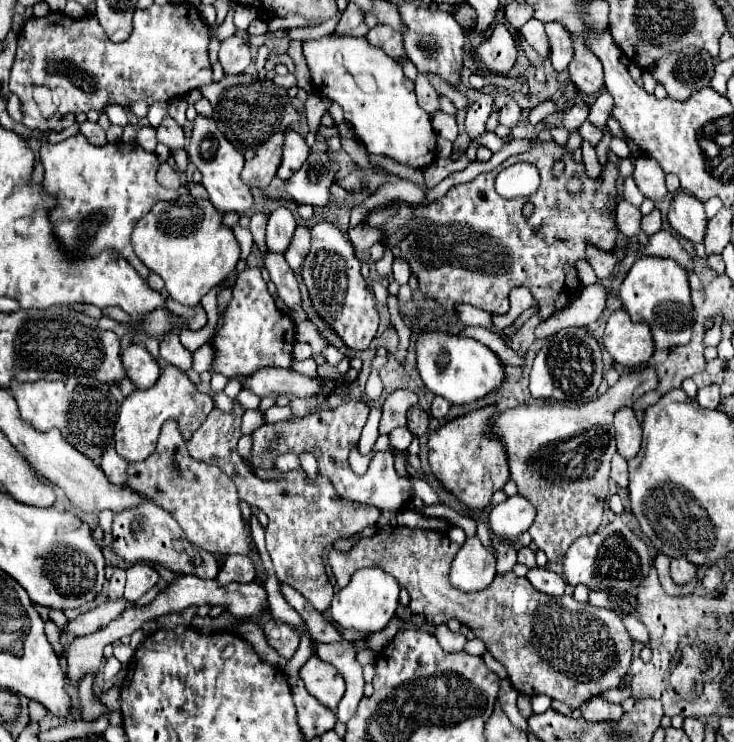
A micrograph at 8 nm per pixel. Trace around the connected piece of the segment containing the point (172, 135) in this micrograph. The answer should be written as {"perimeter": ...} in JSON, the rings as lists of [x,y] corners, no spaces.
{"perimeter":[[[167,115],[161,123],[161,127],[157,129],[157,141],[167,145],[169,151],[177,151],[185,147],[185,131]]]}

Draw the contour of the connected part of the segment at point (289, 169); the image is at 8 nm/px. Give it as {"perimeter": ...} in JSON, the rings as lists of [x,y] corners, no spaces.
{"perimeter":[[[287,131],[285,137],[285,149],[283,149],[283,161],[277,169],[277,177],[287,181],[309,157],[309,145],[297,131]]]}

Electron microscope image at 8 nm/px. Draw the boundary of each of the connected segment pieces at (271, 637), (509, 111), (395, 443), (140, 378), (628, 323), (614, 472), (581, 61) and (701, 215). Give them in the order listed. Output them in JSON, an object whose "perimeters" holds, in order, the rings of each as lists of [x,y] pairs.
{"perimeters":[[[[267,621],[265,623],[265,635],[267,635],[267,641],[269,645],[287,661],[291,661],[291,657],[295,655],[297,647],[299,647],[299,633],[287,625],[287,623],[281,623],[281,621]]],[[[507,103],[499,109],[499,123],[507,127],[515,127],[521,119],[521,107],[517,103]]],[[[399,427],[399,429],[393,429],[389,433],[389,441],[391,441],[391,447],[397,449],[397,451],[407,451],[409,443],[413,441],[413,433],[407,429],[407,427]]],[[[137,343],[123,349],[123,365],[125,365],[127,377],[135,383],[137,389],[147,389],[155,385],[161,373],[159,363],[151,357],[151,353],[143,345],[137,345]]],[[[625,309],[611,313],[605,333],[605,349],[623,367],[639,367],[647,363],[655,351],[649,325],[633,323]]],[[[615,453],[611,459],[611,479],[619,487],[627,487],[627,461],[619,453]]],[[[575,37],[575,57],[573,57],[567,71],[569,71],[573,85],[587,95],[595,95],[603,89],[603,65],[581,43],[579,37]]],[[[675,193],[671,209],[669,209],[671,227],[691,243],[703,243],[707,217],[703,211],[703,203],[693,195]]]]}

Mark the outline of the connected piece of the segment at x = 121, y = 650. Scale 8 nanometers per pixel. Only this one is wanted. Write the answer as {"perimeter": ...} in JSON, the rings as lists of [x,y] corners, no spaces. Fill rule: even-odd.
{"perimeter":[[[115,643],[115,645],[113,645],[113,655],[115,655],[123,665],[129,665],[129,661],[131,661],[131,657],[133,657],[133,649],[131,649],[131,645]]]}

